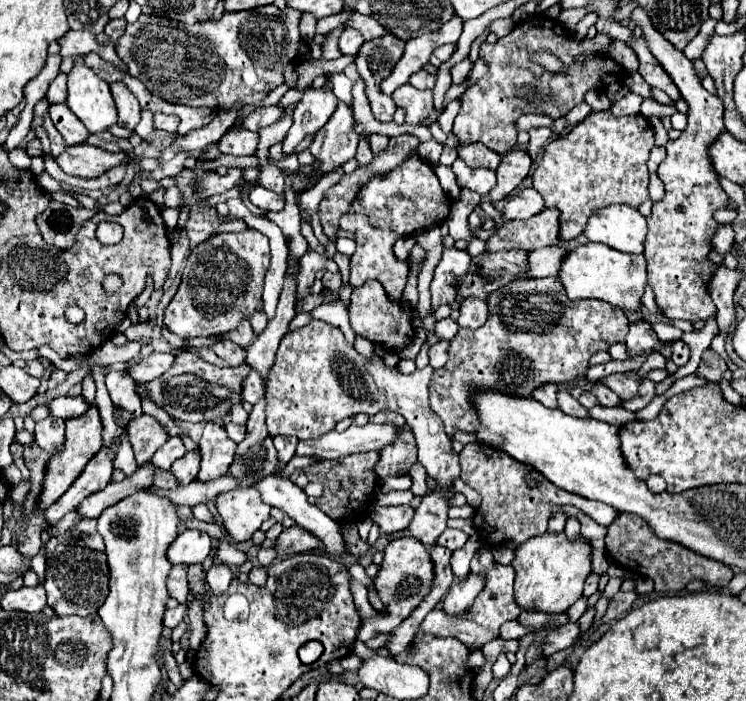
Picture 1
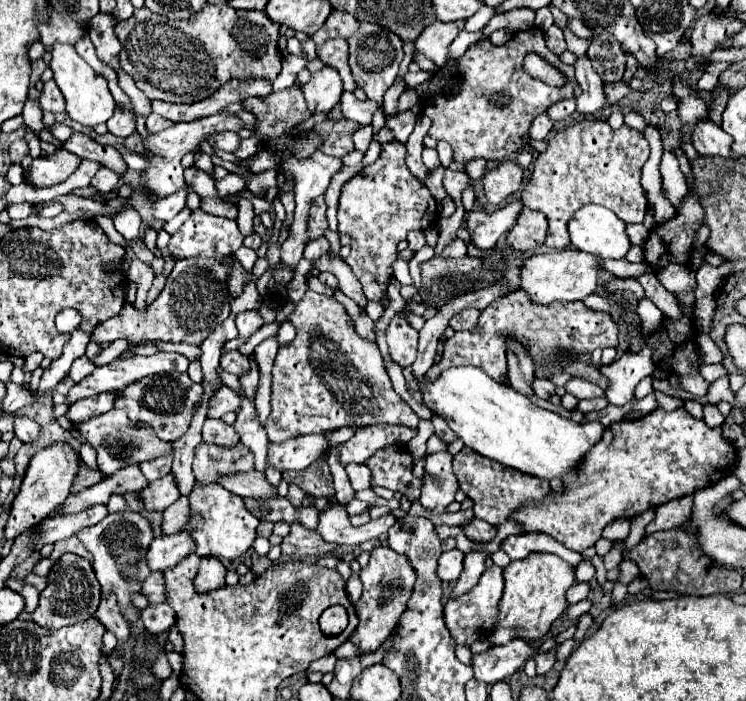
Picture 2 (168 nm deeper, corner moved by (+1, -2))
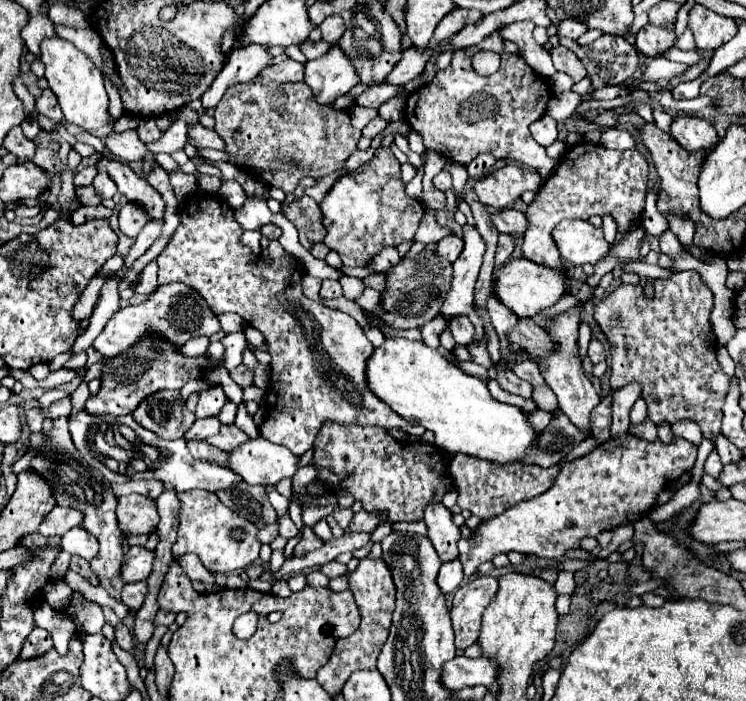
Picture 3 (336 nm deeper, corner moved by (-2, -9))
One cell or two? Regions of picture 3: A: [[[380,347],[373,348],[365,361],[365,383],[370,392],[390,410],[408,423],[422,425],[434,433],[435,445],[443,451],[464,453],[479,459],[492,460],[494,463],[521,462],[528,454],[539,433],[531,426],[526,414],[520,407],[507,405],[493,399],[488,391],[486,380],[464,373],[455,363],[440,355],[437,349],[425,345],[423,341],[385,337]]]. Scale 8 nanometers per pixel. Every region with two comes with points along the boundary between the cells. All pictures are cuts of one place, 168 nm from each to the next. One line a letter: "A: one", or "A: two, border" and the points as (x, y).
A: one

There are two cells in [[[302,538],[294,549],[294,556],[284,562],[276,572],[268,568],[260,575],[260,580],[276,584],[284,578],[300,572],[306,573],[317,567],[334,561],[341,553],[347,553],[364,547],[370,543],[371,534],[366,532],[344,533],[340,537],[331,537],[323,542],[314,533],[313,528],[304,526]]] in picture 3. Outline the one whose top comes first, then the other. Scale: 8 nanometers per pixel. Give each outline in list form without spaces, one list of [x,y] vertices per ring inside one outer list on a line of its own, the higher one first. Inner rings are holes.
[[[304,526],[301,533],[302,538],[300,539],[300,542],[297,543],[293,551],[294,556],[301,557],[302,555],[305,555],[315,549],[319,549],[322,545],[324,545],[322,539],[318,538],[314,533],[313,528]]]
[[[351,532],[344,533],[340,537],[331,537],[319,549],[315,549],[302,555],[301,557],[293,556],[284,562],[276,572],[271,572],[268,568],[260,575],[260,580],[270,581],[271,584],[276,584],[284,578],[300,572],[306,573],[317,567],[334,561],[341,553],[347,553],[364,547],[370,543],[371,534],[366,532]]]

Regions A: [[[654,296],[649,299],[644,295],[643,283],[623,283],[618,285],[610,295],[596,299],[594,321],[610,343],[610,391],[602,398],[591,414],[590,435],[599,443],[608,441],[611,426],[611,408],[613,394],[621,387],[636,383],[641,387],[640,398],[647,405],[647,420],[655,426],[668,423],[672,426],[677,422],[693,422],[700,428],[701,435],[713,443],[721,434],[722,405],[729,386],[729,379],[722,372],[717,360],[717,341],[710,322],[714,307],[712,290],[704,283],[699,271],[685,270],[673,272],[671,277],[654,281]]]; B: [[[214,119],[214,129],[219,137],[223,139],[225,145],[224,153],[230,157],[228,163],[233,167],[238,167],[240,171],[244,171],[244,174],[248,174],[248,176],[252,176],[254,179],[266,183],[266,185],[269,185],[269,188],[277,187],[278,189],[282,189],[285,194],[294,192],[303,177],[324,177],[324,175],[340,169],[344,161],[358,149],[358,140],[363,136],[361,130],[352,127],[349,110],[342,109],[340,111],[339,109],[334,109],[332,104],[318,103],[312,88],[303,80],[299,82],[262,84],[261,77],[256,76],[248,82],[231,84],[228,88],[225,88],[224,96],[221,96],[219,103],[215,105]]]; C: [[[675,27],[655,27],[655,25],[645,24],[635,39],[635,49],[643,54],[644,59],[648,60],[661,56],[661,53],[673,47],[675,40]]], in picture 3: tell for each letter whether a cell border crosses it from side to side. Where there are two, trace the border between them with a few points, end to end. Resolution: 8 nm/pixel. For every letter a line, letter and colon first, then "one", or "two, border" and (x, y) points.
A: one
B: one
C: one

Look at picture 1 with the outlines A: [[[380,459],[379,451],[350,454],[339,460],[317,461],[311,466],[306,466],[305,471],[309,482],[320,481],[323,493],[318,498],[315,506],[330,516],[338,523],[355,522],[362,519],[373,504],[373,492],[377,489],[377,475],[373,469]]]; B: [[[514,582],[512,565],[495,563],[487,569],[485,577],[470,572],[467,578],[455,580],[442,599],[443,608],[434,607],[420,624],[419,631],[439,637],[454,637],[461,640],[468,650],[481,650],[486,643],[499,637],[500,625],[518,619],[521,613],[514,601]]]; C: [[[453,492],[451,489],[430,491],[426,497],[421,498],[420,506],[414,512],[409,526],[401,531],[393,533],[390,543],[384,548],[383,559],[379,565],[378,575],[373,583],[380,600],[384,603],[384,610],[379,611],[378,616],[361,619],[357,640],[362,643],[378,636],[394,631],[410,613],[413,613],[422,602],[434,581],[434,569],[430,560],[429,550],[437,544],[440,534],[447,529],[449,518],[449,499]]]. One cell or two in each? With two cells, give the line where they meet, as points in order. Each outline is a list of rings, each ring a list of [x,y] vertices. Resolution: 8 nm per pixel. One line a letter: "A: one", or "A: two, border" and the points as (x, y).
A: one
B: two, border (485, 577), (484, 584), (473, 600), (472, 605), (461, 615), (447, 613), (442, 609)
C: two, border (391, 540), (411, 536), (428, 551)

